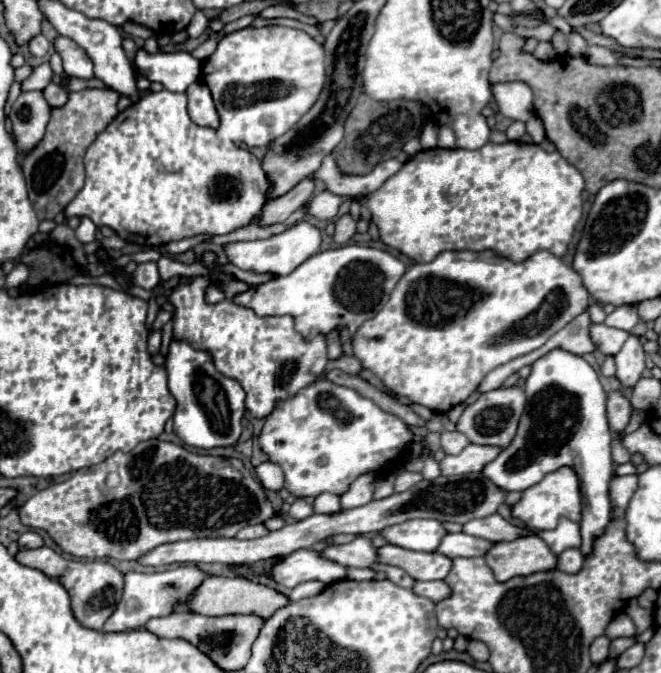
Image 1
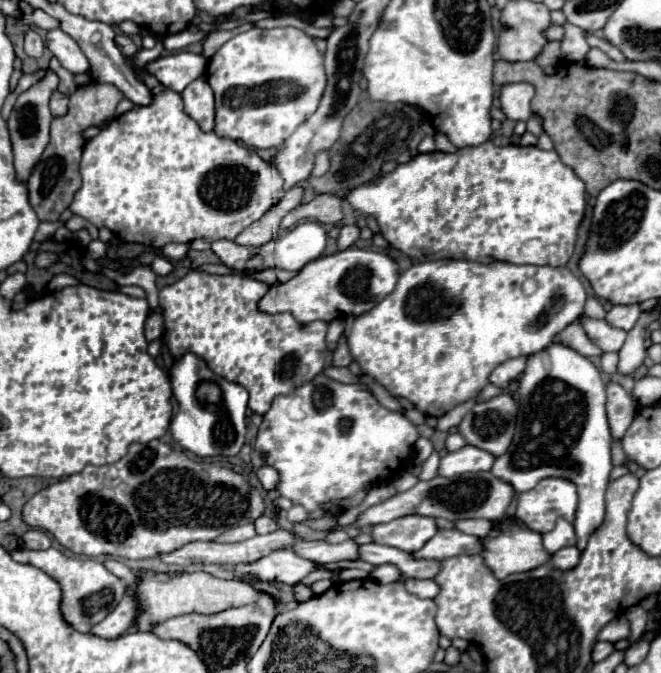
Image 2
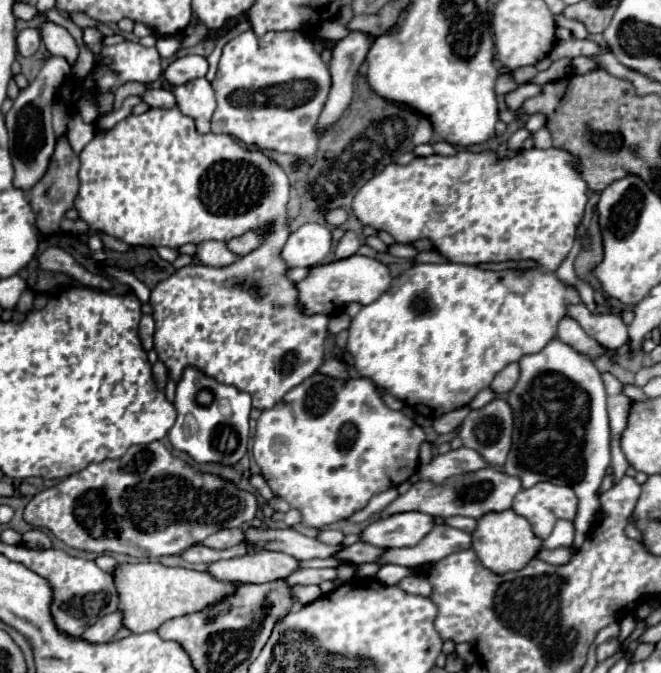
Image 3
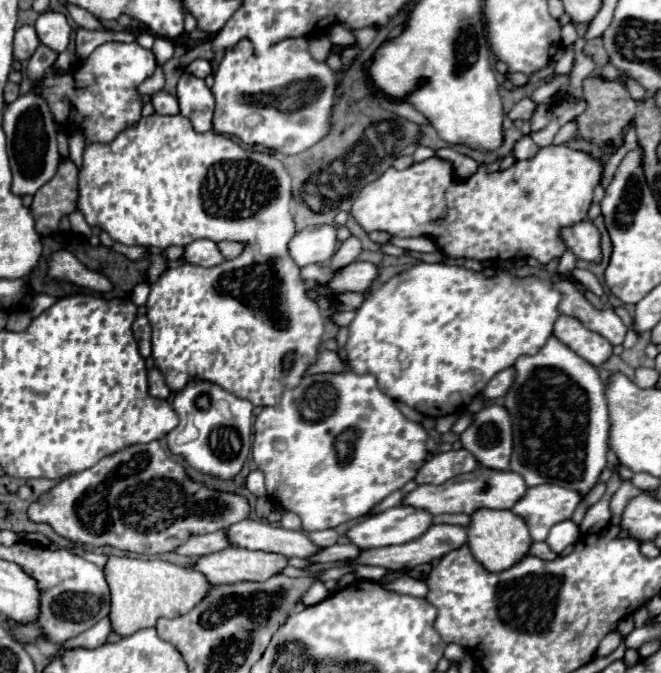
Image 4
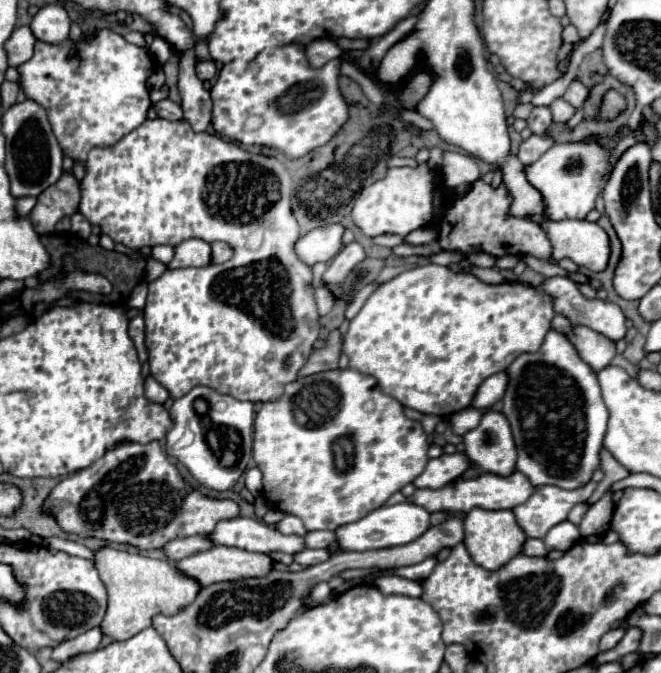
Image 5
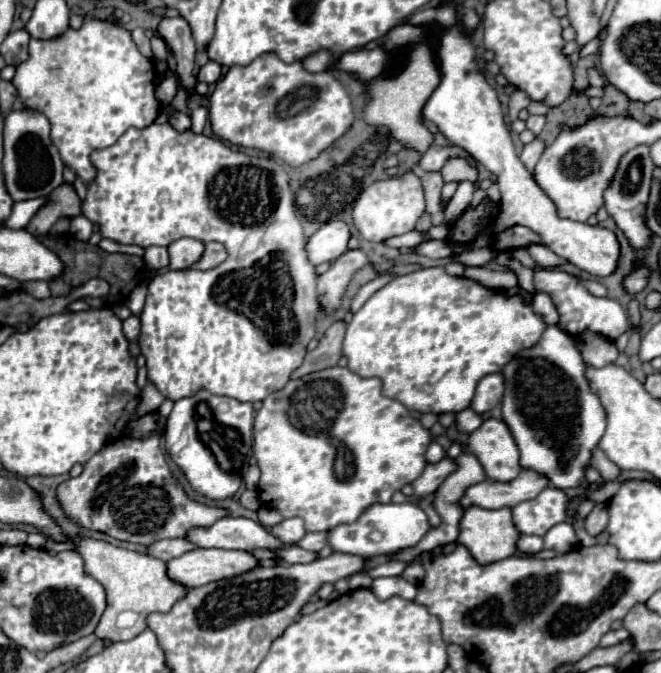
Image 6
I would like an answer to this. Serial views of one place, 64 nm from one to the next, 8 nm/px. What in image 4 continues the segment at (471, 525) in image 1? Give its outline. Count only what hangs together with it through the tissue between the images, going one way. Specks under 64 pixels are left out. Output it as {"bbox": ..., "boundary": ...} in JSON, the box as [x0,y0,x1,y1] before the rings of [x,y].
{"bbox":[434,514,470,526],"boundary":[[[442,514],[442,516],[434,516],[434,524],[454,524],[454,526],[468,526],[470,524],[470,516],[466,514]]]}

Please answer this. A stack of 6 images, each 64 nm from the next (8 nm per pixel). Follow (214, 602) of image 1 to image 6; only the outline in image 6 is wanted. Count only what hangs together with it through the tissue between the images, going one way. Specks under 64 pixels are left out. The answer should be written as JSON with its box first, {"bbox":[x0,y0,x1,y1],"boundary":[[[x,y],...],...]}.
{"bbox":[76,540,188,642],"boundary":[[[76,540],[76,546],[78,554],[86,562],[86,572],[92,574],[108,594],[108,606],[94,630],[98,638],[106,638],[110,642],[136,638],[146,628],[148,614],[170,612],[172,604],[188,592],[188,588],[180,588],[180,584],[172,584],[172,580],[168,580],[162,560],[126,548],[116,548],[104,540]]]}

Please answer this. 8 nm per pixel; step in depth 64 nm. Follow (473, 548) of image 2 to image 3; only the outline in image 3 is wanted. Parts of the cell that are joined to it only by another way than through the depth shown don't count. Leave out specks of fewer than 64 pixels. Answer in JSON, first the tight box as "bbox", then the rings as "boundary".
{"bbox":[380,526,472,566],"boundary":[[[434,526],[434,530],[420,544],[412,548],[386,550],[380,562],[392,562],[400,566],[434,564],[452,552],[462,552],[464,548],[472,548],[472,536],[468,532],[450,526]]]}

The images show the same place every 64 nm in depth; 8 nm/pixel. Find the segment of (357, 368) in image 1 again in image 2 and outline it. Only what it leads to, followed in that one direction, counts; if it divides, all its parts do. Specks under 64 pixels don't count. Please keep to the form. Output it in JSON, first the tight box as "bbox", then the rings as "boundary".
{"bbox":[332,338,354,368],"boundary":[[[342,338],[340,344],[338,344],[338,348],[336,348],[336,352],[334,352],[334,356],[332,356],[332,366],[348,368],[352,362],[354,362],[354,356],[350,354],[350,350],[348,350],[348,346],[346,346],[346,340]]]}

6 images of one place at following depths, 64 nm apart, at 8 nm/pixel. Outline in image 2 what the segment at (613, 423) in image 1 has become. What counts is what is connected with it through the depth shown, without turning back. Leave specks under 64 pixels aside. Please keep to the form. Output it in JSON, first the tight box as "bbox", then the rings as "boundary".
{"bbox":[606,384,636,438],"boundary":[[[608,384],[606,386],[608,402],[606,402],[606,412],[608,412],[608,422],[614,438],[622,438],[628,426],[632,424],[636,416],[636,408],[632,404],[630,394],[618,386],[618,384]]]}

